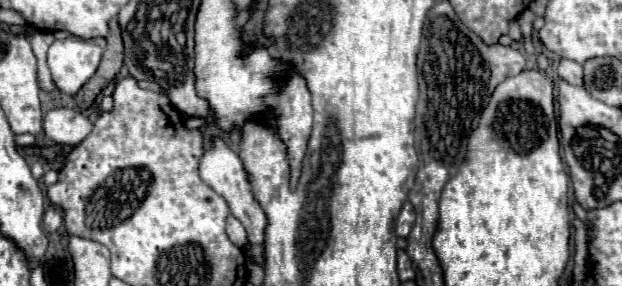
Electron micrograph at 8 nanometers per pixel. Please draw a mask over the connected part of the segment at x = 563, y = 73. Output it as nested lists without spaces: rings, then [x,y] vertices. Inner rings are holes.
[[[562,59],[560,65],[558,65],[558,75],[560,75],[566,83],[576,85],[576,87],[582,87],[582,65],[578,65],[576,61]]]

